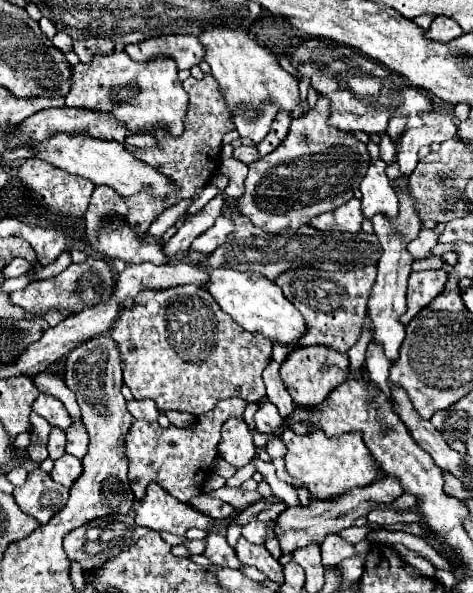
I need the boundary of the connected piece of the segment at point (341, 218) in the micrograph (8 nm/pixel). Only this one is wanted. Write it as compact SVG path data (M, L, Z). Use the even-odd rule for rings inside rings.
M350 199L336 211L316 215L316 219L310 219L310 225L318 231L340 231L340 233L358 233L362 227L364 215L360 211L360 201Z

